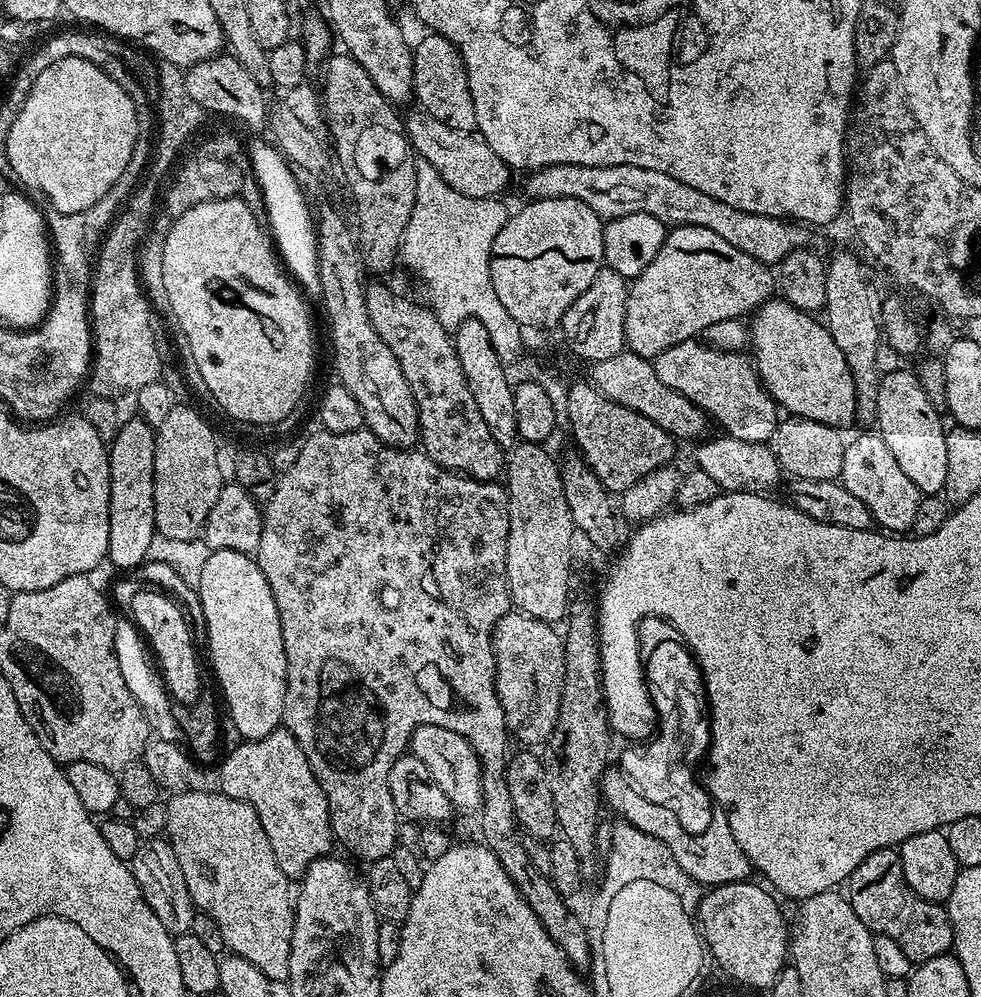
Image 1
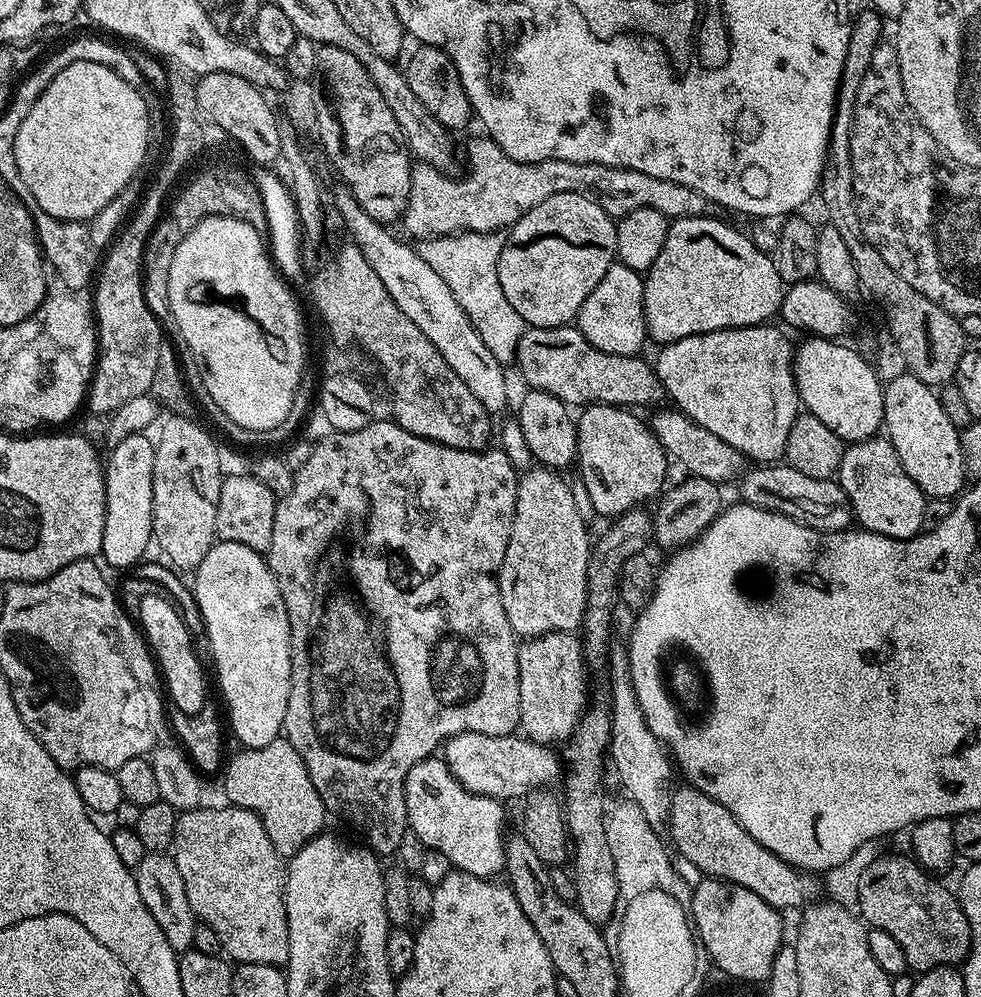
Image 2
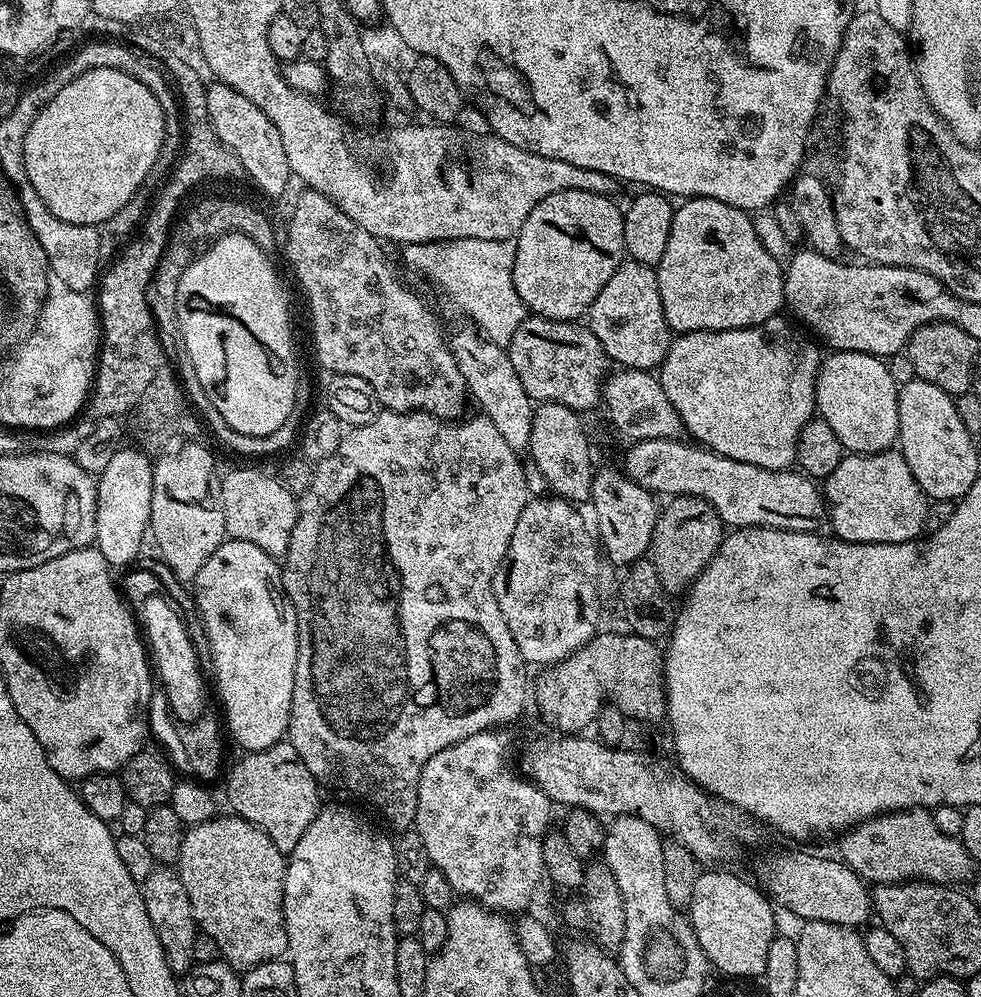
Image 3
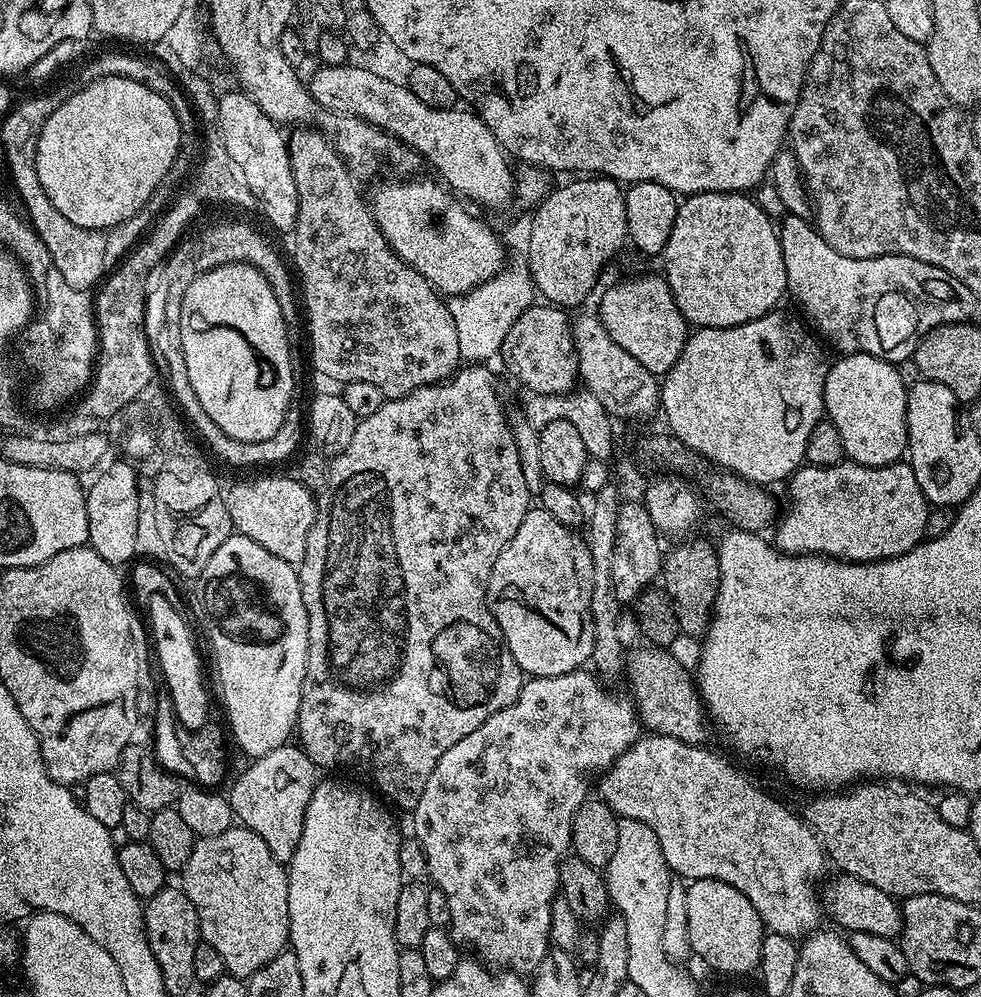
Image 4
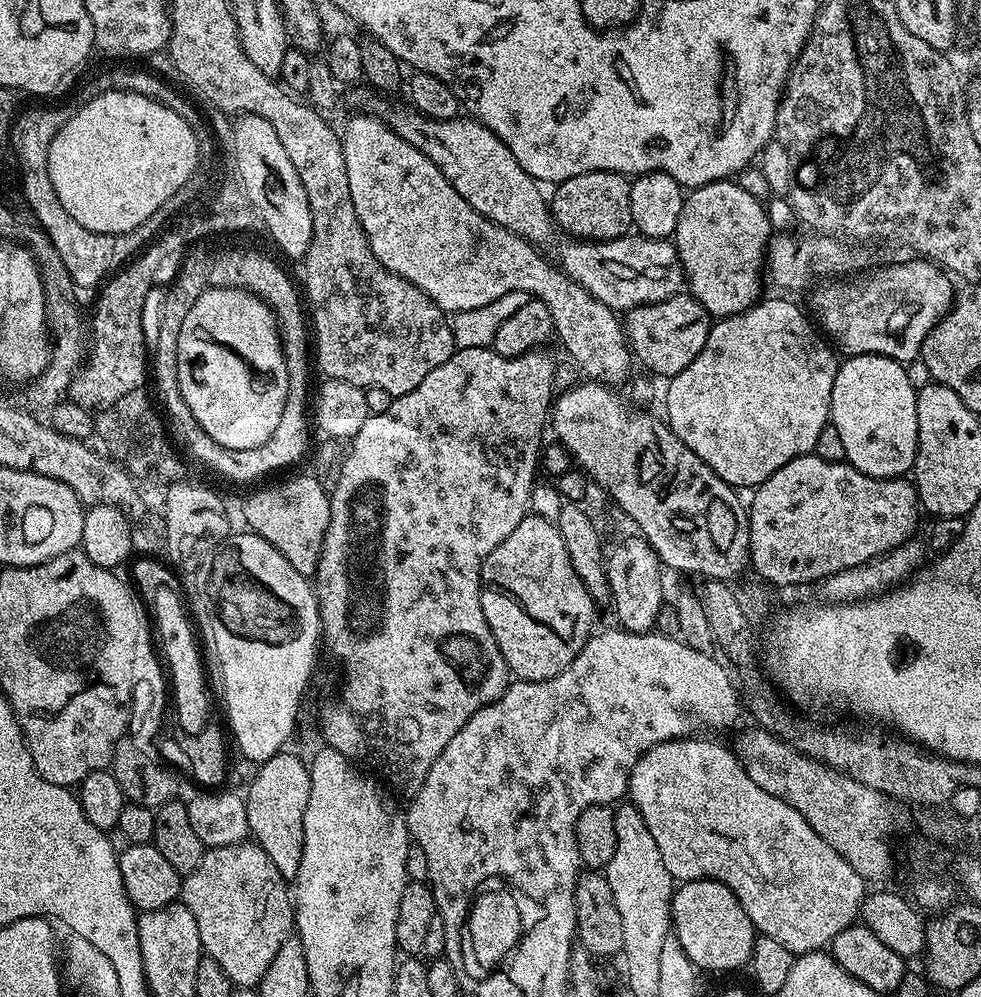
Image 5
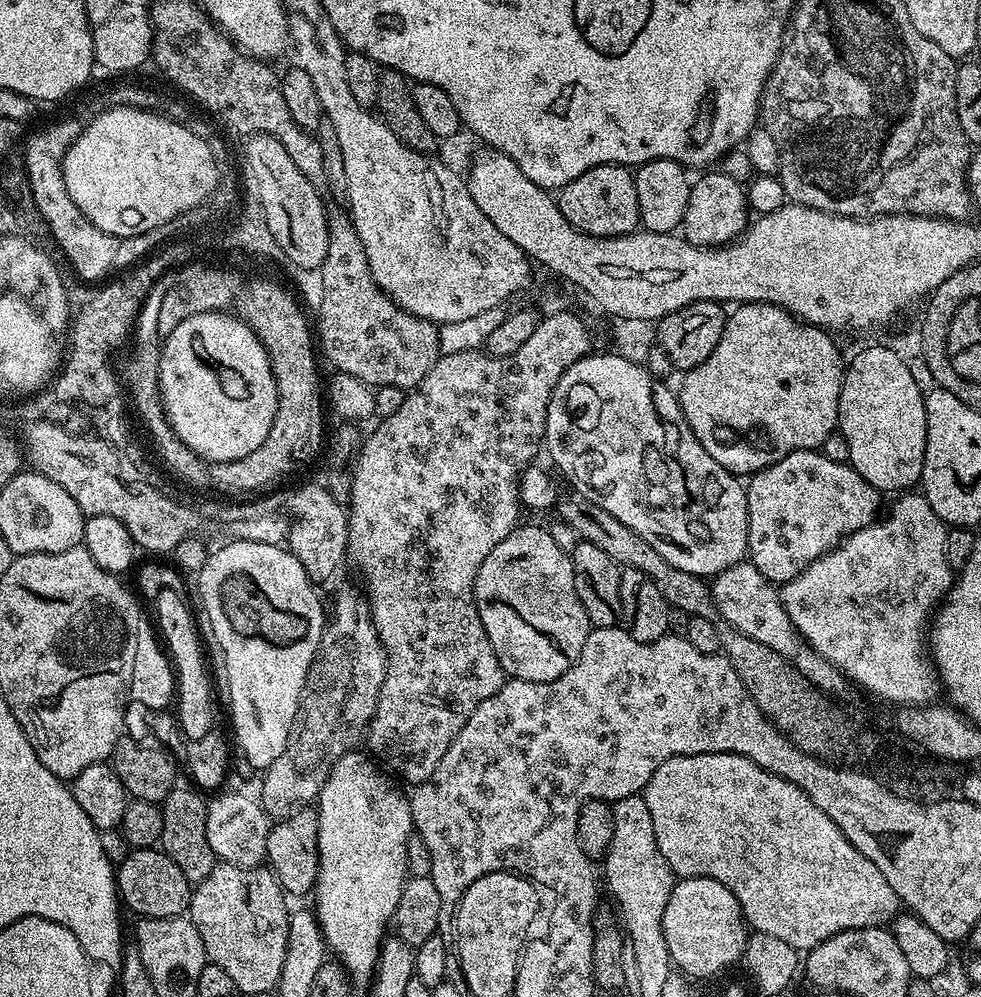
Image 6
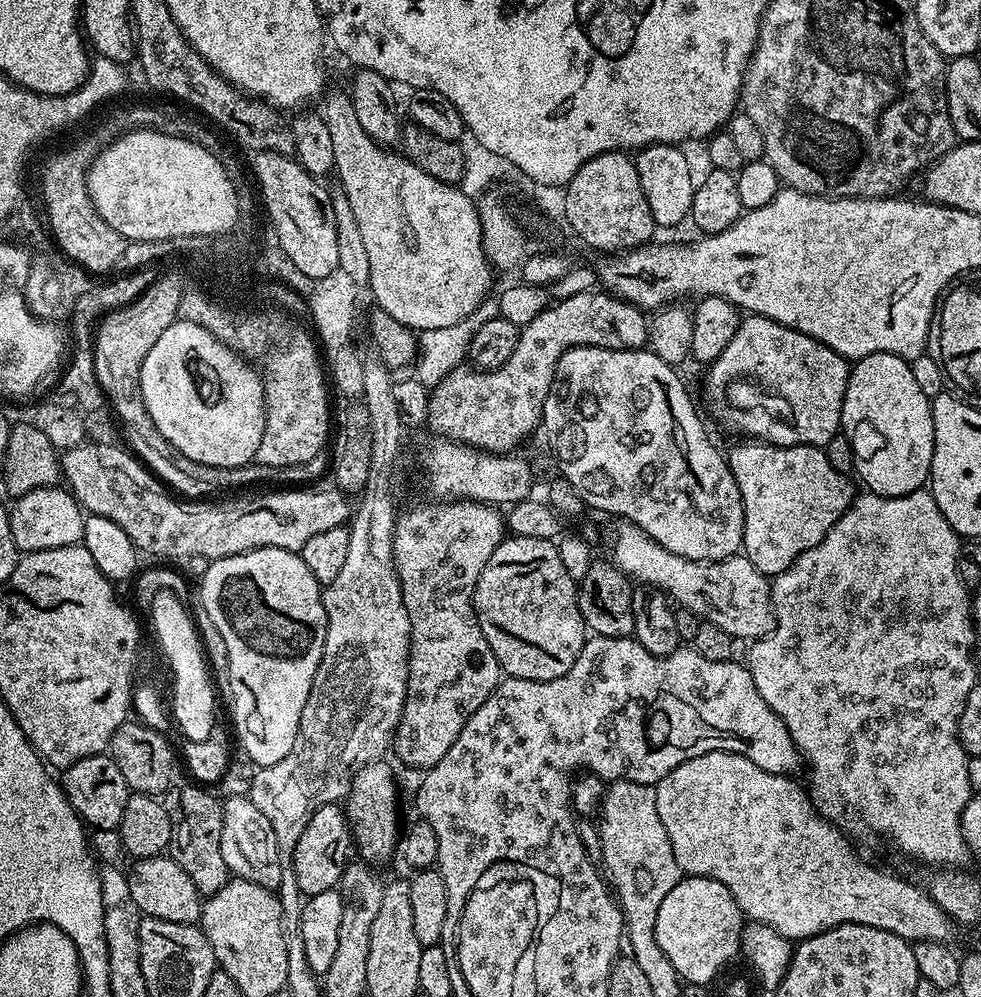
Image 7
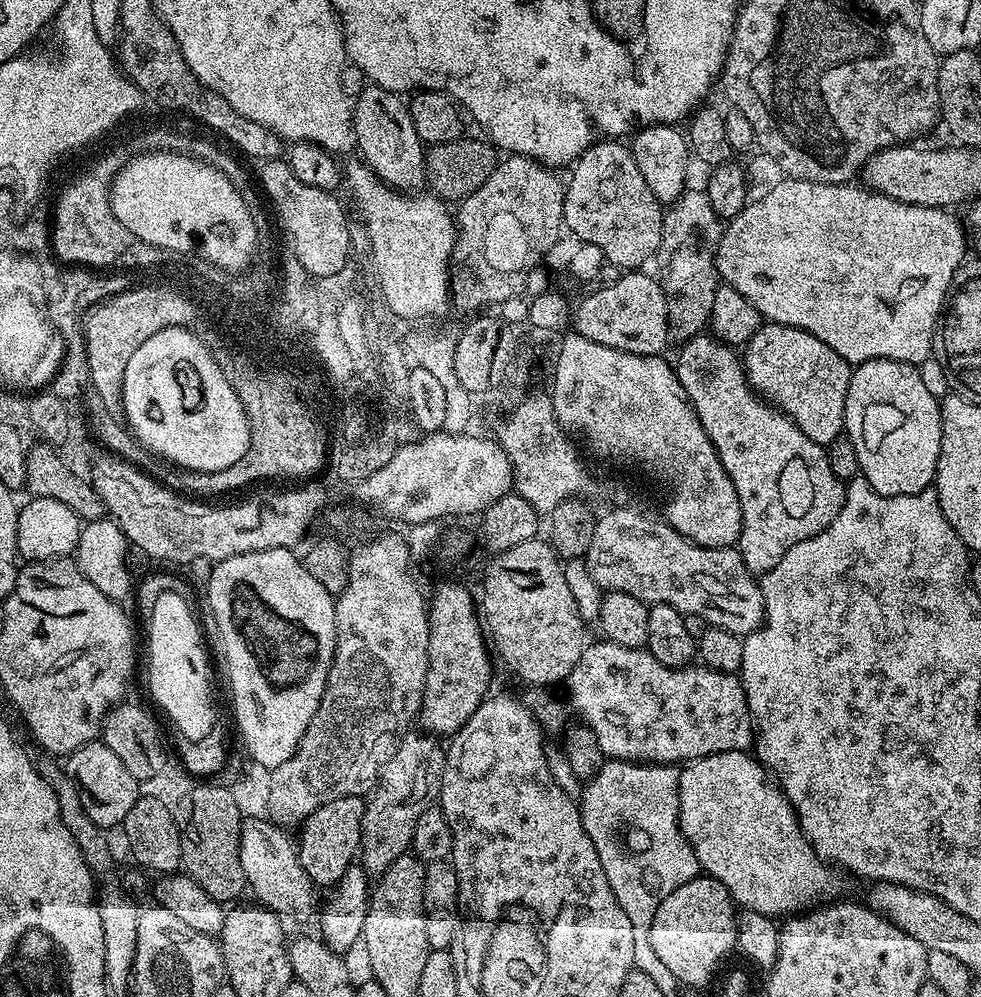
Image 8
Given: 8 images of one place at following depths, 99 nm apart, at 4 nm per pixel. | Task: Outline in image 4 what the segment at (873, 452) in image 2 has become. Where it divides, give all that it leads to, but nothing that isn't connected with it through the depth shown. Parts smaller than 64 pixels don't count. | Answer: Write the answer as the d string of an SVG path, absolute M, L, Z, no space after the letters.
M841 462L825 468L808 464L802 466L791 476L786 487L788 487L788 513L785 516L783 513L775 525L775 528L777 528L774 543L781 552L786 552L789 556L803 556L805 554L809 556L826 556L833 560L850 560L858 564L864 564L867 560L889 560L891 556L906 554L915 544L921 543L925 539L924 531L926 530L926 518L928 517L930 505L927 498L922 494L922 486L918 486L918 478L914 478L911 463L897 462L886 466L862 466L851 462Z

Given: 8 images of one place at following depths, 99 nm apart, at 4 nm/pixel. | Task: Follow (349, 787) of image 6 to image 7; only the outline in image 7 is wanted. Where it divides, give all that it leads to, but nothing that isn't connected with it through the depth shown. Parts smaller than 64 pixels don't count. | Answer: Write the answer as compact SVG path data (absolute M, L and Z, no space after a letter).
M384 758L371 760L359 768L346 797L346 815L355 847L360 847L365 861L376 866L394 856L402 835L400 816L396 813L396 776L386 761Z

